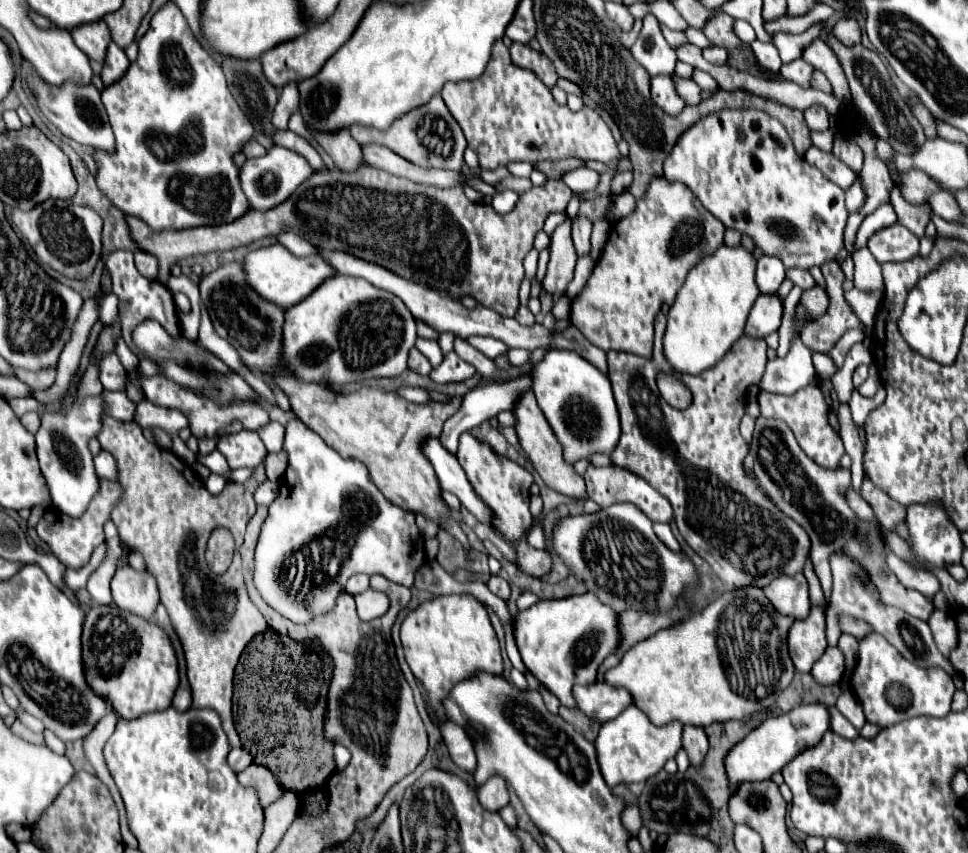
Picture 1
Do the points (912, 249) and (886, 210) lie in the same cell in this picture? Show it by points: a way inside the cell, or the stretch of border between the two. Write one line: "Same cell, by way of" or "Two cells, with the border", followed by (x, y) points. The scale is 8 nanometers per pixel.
Two cells, with the border (866, 246), (868, 239), (876, 231), (880, 231), (880, 229), (884, 229), (884, 227), (890, 227), (890, 225), (894, 225), (894, 223), (897, 222)

